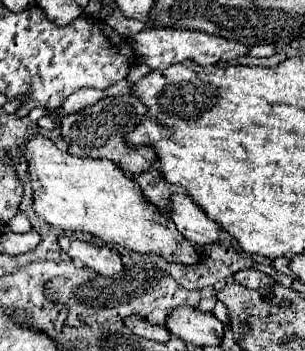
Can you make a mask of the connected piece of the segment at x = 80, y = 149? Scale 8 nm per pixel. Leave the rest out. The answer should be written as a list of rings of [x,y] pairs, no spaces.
[[[125,94],[125,96],[107,96],[99,100],[93,106],[87,106],[79,112],[73,112],[61,120],[61,136],[67,146],[67,150],[75,156],[83,158],[107,158],[115,162],[123,172],[127,174],[139,174],[149,170],[155,164],[153,150],[147,146],[129,146],[125,142],[125,134],[141,122],[145,116],[145,106],[139,102],[137,96]]]

